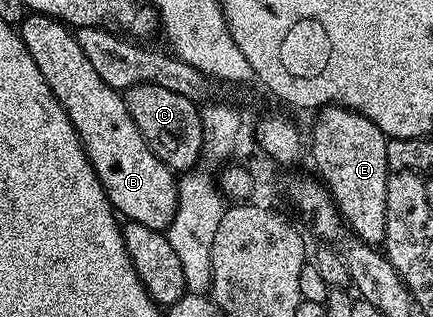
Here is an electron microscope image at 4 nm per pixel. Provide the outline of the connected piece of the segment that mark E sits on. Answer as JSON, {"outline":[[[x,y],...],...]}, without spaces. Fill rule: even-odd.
{"outline":[[[323,106],[313,122],[313,166],[356,241],[380,247],[387,232],[387,139],[373,121],[345,106]]]}

